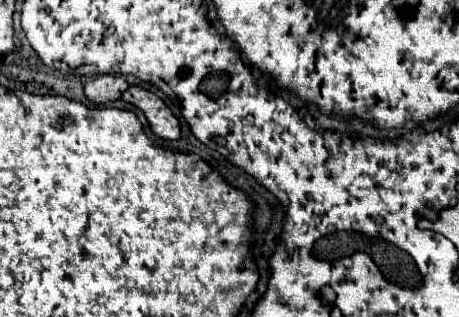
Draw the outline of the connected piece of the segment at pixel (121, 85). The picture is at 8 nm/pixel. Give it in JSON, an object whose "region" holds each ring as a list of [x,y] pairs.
{"region":[[[102,75],[88,81],[84,87],[86,97],[94,103],[108,103],[120,99],[126,89],[128,89],[128,81],[122,75]]]}

